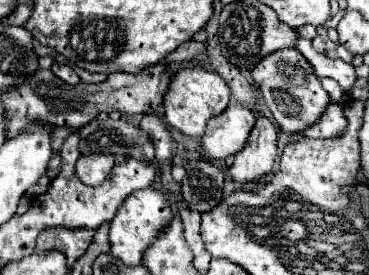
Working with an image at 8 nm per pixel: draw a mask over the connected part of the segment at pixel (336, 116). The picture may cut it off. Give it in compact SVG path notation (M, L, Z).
M333 103L333 107L327 107L323 119L319 123L315 123L315 127L309 127L307 131L303 131L305 137L311 139L323 139L323 137L335 137L341 135L347 127L347 117L343 113L343 109Z

